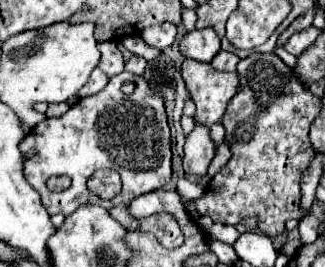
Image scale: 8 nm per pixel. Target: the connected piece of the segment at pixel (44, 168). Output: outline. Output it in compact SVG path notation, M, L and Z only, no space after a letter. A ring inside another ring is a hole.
M123 71L107 83L105 89L101 89L97 95L81 99L77 105L73 105L65 115L57 119L45 119L41 121L31 135L25 137L21 149L25 153L37 151L35 157L25 161L23 173L25 179L39 191L43 205L51 215L63 213L71 215L77 207L95 203L99 197L91 195L87 189L87 179L97 169L115 169L121 175L123 191L107 201L107 209L115 205L125 205L131 199L157 191L171 179L171 137L169 137L169 125L167 115L163 107L163 97L157 95L149 83L143 77L137 77L129 71ZM133 81L135 91L131 95L121 93L121 83ZM151 129L151 143L153 149L145 147L145 133ZM155 149L159 149L159 155L155 155ZM153 153L153 161L149 161L149 155ZM51 175L67 175L73 179L71 187L61 193L51 193L45 187L45 181Z

